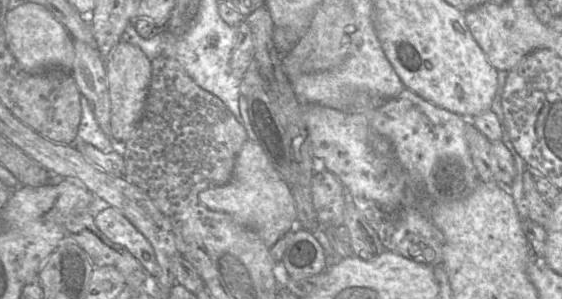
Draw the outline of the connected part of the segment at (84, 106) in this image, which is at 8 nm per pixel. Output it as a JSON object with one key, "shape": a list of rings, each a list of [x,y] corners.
{"shape":[[[80,96],[81,119],[78,127],[78,140],[90,144],[102,152],[118,150],[111,137],[107,136],[97,123],[90,104],[85,96]]]}

